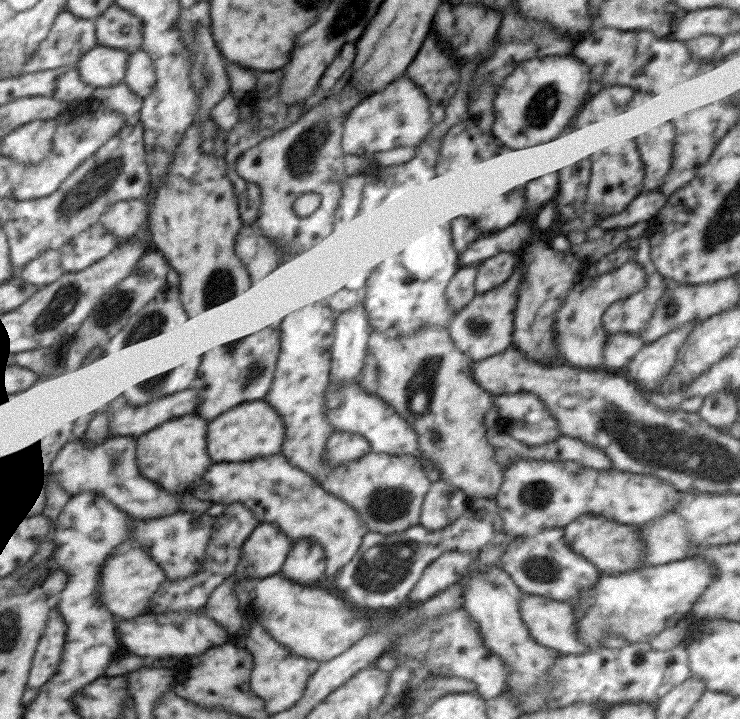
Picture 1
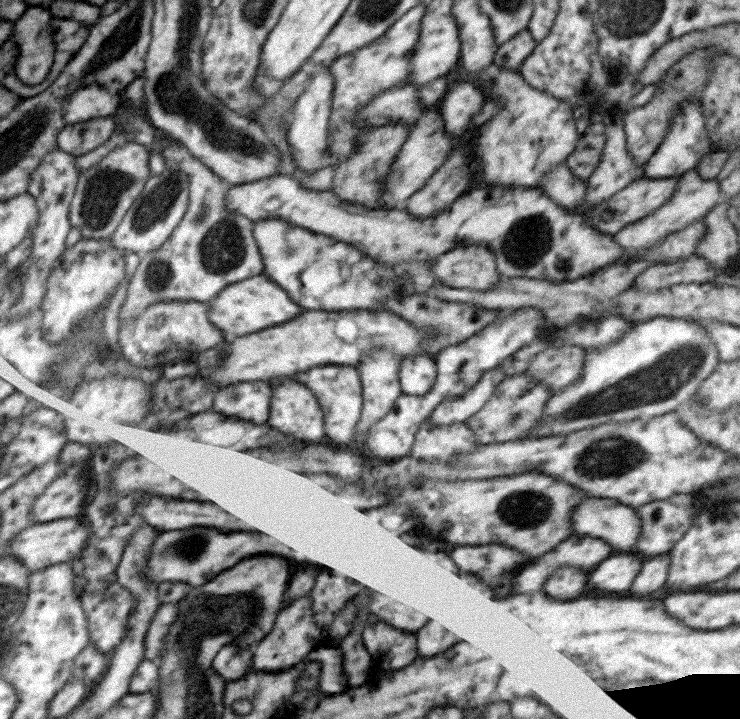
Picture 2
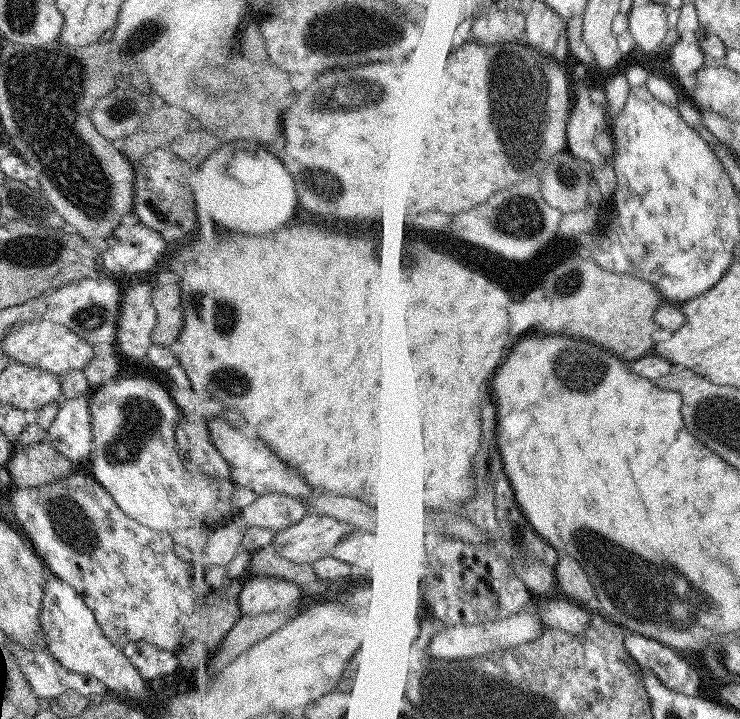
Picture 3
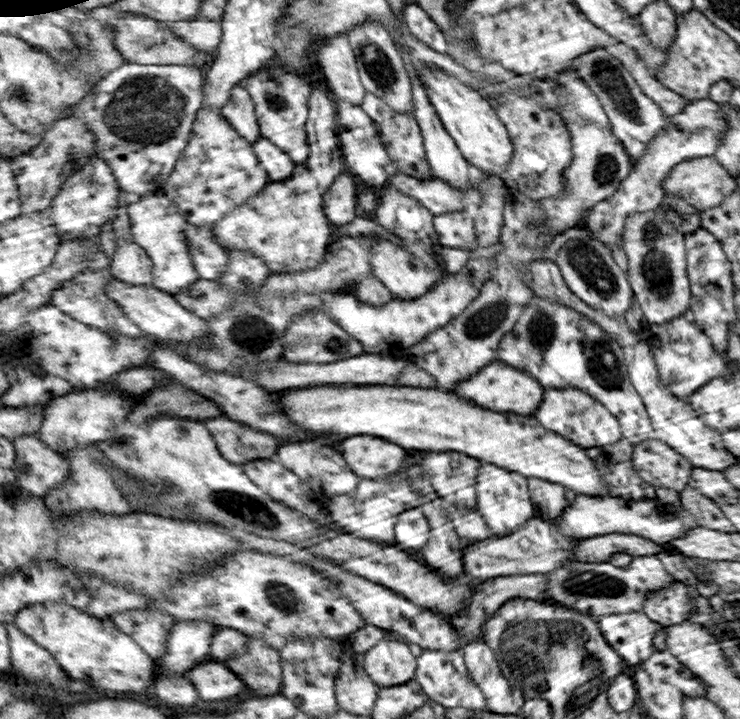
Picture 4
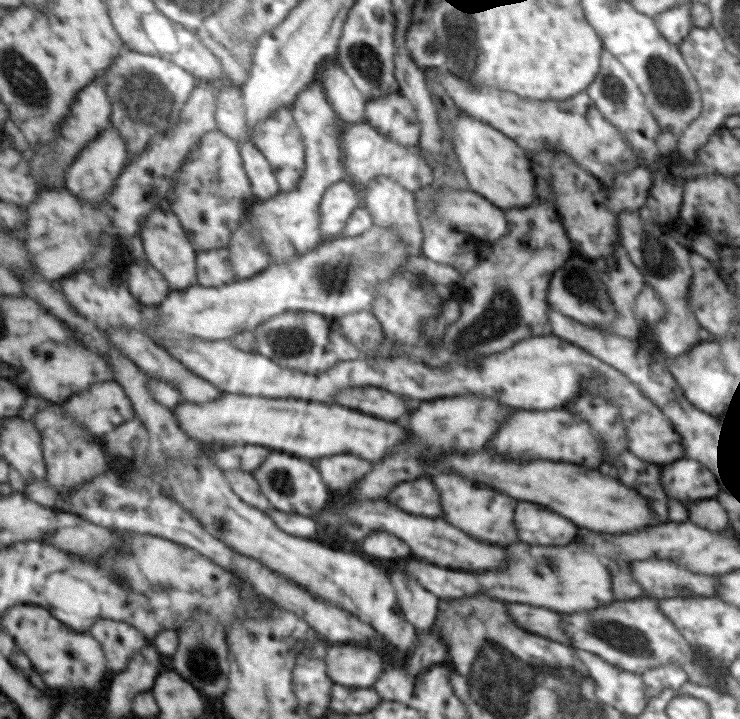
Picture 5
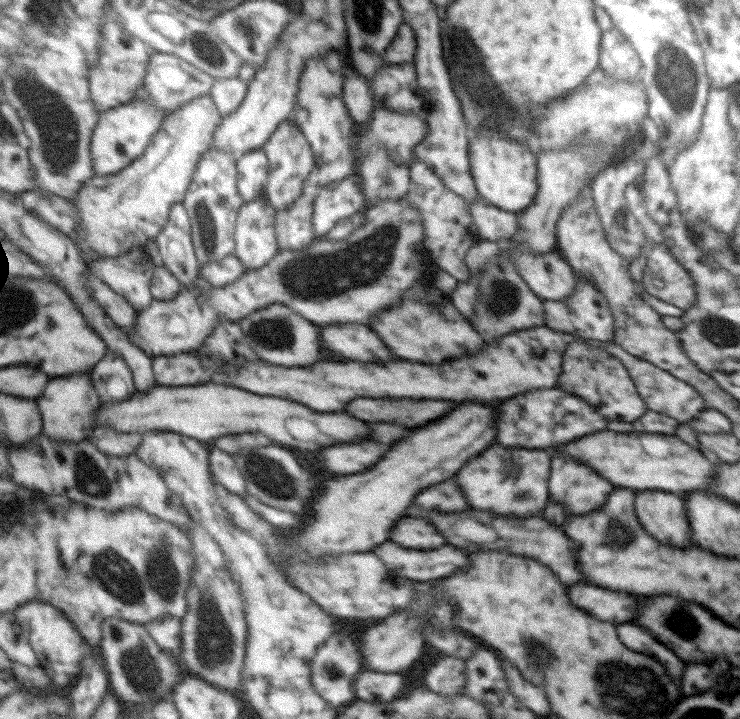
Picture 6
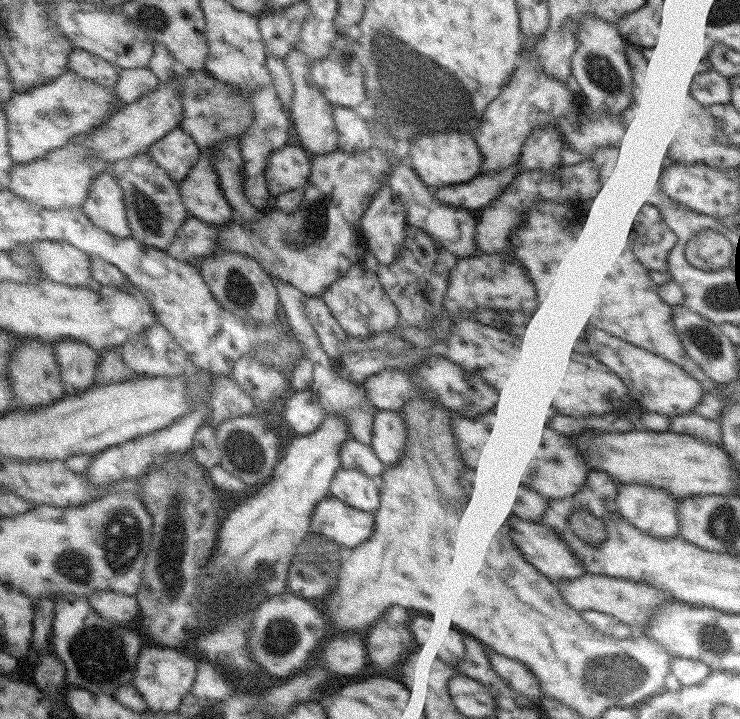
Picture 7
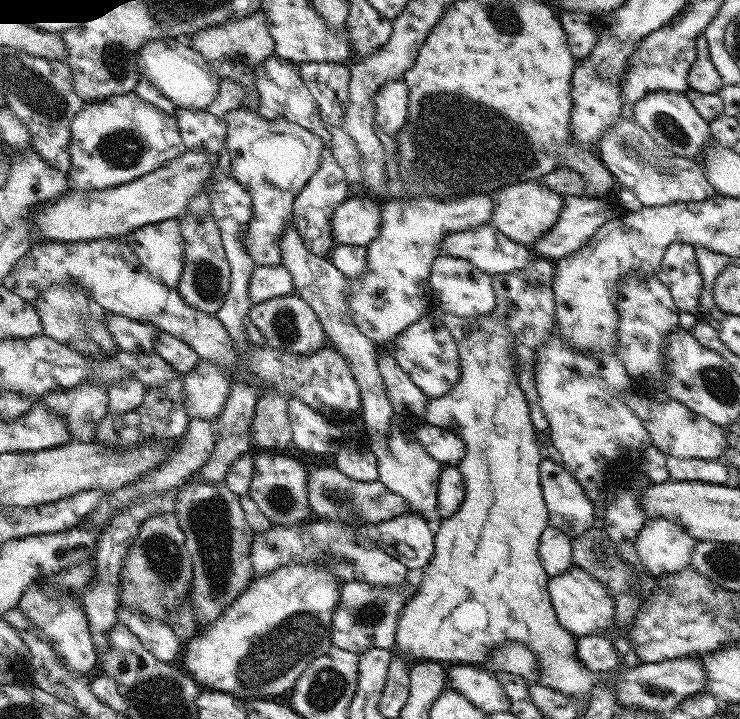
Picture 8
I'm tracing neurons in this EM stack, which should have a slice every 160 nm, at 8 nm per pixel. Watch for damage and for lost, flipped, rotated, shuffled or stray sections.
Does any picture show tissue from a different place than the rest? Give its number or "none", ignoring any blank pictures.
3

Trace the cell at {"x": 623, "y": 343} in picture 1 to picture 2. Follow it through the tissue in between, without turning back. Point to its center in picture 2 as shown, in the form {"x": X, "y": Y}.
{"x": 557, "y": 183}

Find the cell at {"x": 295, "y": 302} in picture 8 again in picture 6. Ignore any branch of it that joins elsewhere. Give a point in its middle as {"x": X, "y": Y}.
{"x": 280, "y": 337}

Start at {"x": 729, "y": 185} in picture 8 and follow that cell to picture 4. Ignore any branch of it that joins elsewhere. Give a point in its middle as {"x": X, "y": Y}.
{"x": 704, "y": 182}

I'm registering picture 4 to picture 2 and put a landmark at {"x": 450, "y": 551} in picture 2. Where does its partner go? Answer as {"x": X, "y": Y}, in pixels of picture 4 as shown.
{"x": 360, "y": 648}

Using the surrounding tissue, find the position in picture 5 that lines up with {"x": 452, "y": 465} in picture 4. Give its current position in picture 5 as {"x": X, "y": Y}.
{"x": 426, "y": 491}

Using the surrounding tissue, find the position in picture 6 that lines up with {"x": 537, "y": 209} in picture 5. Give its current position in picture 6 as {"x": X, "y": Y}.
{"x": 527, "y": 199}

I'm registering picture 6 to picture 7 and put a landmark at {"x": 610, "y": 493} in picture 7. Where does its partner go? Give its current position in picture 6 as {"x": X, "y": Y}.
{"x": 636, "y": 496}

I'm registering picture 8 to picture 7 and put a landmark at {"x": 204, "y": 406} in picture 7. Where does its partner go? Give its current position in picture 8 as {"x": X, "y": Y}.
{"x": 242, "y": 452}

